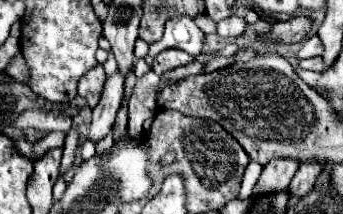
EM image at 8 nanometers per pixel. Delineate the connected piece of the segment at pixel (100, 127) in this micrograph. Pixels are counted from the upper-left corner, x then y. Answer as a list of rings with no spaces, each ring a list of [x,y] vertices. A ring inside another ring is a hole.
[[[117,72],[115,76],[107,78],[105,90],[101,94],[101,100],[93,108],[91,130],[87,134],[87,140],[89,142],[97,144],[97,142],[101,142],[109,134],[109,130],[111,130],[111,126],[115,122],[115,114],[117,114],[119,104],[121,104],[121,96],[123,96],[123,78]]]

